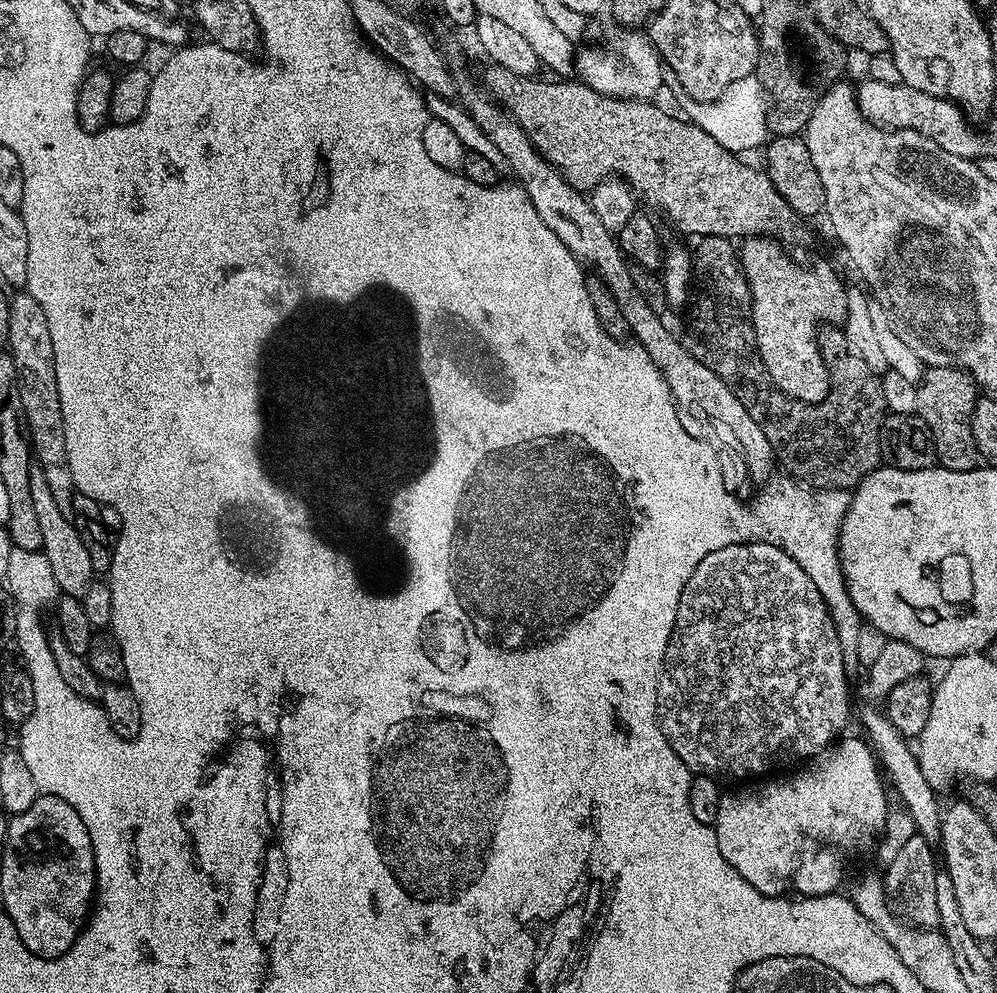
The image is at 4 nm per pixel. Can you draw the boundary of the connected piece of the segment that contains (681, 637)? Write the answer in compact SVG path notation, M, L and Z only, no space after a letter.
M735 544L714 550L714 554L706 554L706 558L698 562L698 570L690 574L690 582L686 582L680 595L676 625L668 643L668 652L664 655L664 670L660 677L660 728L688 771L701 776L725 776L728 780L744 782L747 776L764 776L787 764L796 766L807 762L833 743L848 724L850 679L844 672L845 657L844 647L838 642L838 630L834 630L834 622L828 613L828 604L793 556L773 544Z

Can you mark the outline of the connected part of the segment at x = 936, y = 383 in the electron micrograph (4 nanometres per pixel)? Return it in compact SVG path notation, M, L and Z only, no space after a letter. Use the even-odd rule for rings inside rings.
M928 368L916 384L916 390L917 413L930 430L939 467L950 470L977 467L981 459L972 433L972 415L978 395L975 378L963 368Z

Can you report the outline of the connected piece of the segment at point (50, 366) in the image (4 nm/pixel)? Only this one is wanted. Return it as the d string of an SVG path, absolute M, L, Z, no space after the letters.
M27 290L13 295L9 302L10 326L7 351L14 358L14 366L18 366L18 382L22 390L22 410L28 423L28 438L32 445L35 463L46 474L46 484L52 489L54 502L58 502L58 510L62 514L71 517L73 489L68 487L72 483L70 474L70 462L66 458L66 446L64 445L64 419L62 418L62 402L58 398L58 378L54 374L54 342L50 342L50 325L46 323L46 314L38 302Z

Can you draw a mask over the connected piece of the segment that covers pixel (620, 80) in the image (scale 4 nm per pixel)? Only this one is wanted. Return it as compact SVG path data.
M620 30L612 40L612 52L602 48L580 48L575 71L579 79L589 84L603 96L613 96L623 100L652 100L659 88L665 87L665 65L662 57L647 35L639 36L636 30Z

